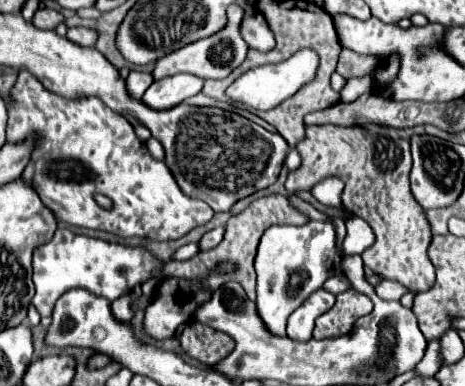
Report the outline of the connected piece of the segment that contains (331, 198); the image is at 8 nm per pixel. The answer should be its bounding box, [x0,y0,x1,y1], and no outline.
[311,178,343,206]

